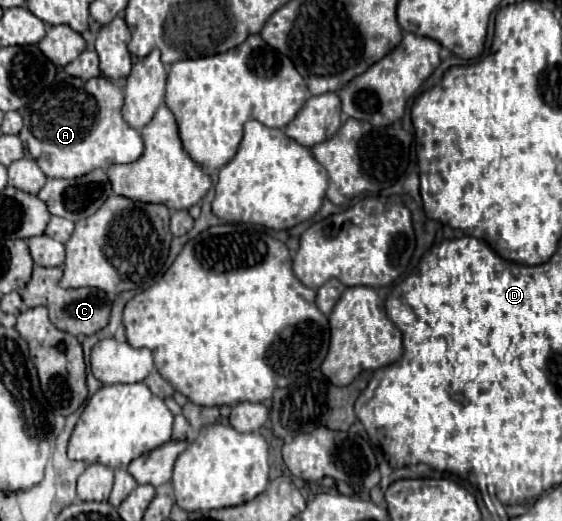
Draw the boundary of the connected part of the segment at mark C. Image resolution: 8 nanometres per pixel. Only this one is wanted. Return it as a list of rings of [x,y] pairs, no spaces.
[[[37,266],[33,272],[33,278],[29,280],[29,284],[23,290],[23,302],[33,308],[33,306],[45,306],[49,310],[49,318],[51,322],[63,330],[63,332],[71,332],[71,334],[85,334],[91,336],[95,332],[99,332],[101,328],[105,328],[109,324],[109,316],[111,316],[111,302],[107,298],[107,294],[103,290],[97,288],[77,288],[77,290],[63,290],[59,286],[63,270],[61,268],[43,268]]]

